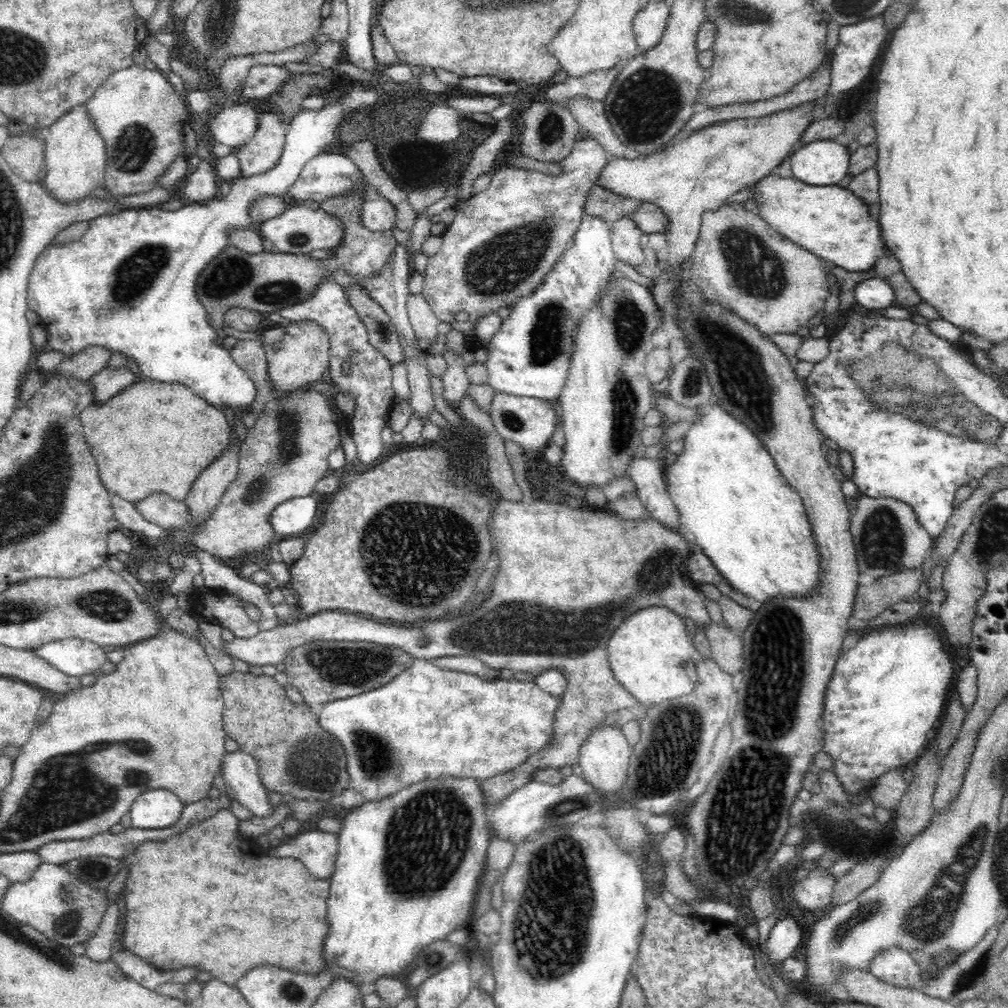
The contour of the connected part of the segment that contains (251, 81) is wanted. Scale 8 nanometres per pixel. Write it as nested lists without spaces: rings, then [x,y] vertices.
[[[257,65],[251,67],[245,78],[239,101],[270,98],[277,94],[293,74],[286,67]]]

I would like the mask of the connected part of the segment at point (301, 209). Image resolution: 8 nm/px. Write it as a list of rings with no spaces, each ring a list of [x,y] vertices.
[[[292,206],[277,217],[255,227],[260,238],[269,240],[278,254],[308,255],[312,250],[331,250],[337,247],[342,240],[342,226],[336,215],[328,215],[326,211],[312,212],[306,206]]]

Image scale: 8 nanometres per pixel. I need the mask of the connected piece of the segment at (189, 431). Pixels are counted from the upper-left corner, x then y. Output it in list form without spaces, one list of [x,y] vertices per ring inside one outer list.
[[[144,379],[106,404],[92,402],[82,411],[81,423],[102,487],[135,505],[154,492],[186,500],[199,474],[230,444],[232,432],[224,416],[186,385]]]

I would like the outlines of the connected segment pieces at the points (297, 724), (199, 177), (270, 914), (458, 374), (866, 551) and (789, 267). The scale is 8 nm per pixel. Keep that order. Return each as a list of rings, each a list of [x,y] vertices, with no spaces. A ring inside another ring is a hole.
[[[233,671],[228,676],[221,676],[219,685],[224,701],[222,728],[225,735],[235,740],[239,750],[248,753],[249,758],[254,757],[260,781],[268,792],[292,794],[310,802],[331,802],[334,797],[342,796],[346,789],[351,788],[346,772],[346,755],[341,745],[318,727],[317,714],[314,715],[306,703],[294,706],[285,693],[285,687],[278,685],[274,677],[262,675],[256,678],[252,674]]]
[[[213,162],[200,163],[191,171],[181,187],[183,196],[192,203],[204,203],[220,196],[220,179],[214,171]]]
[[[222,810],[216,813],[210,820],[203,821],[197,827],[187,831],[178,832],[178,836],[170,837],[167,841],[150,841],[138,848],[132,858],[124,860],[124,866],[130,866],[132,872],[128,874],[123,891],[125,892],[125,914],[122,938],[117,941],[117,946],[130,951],[144,962],[154,965],[159,971],[177,971],[186,967],[196,967],[199,970],[206,970],[214,975],[214,978],[227,986],[236,986],[239,978],[250,971],[250,968],[262,968],[262,965],[269,965],[271,968],[282,968],[291,972],[304,972],[310,975],[317,975],[322,971],[324,957],[322,957],[322,940],[329,930],[327,922],[326,898],[328,898],[330,881],[320,880],[313,877],[304,863],[294,858],[273,858],[266,856],[258,850],[258,876],[256,876],[256,848],[254,842],[242,840],[238,835],[238,821],[230,810]]]
[[[447,348],[442,355],[447,363],[446,376],[442,378],[443,395],[449,404],[454,407],[455,404],[460,404],[462,394],[466,392],[466,388],[469,388],[469,381],[465,375],[465,361],[460,354]]]
[[[864,495],[858,499],[849,529],[859,574],[869,574],[879,580],[902,571],[920,569],[934,541],[906,503],[888,497],[872,499]]]
[[[724,203],[716,212],[702,215],[701,231],[690,261],[692,264],[687,277],[695,282],[702,296],[736,313],[766,337],[796,334],[824,309],[830,296],[830,283],[824,275],[820,257],[782,237],[758,212],[746,211],[742,205],[728,207]]]

